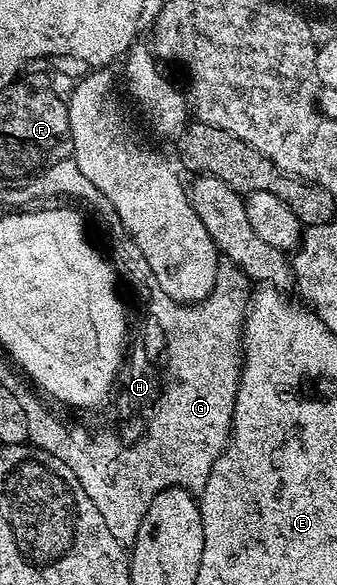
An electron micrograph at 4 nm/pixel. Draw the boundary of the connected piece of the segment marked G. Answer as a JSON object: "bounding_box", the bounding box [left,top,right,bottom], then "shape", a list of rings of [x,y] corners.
{"bounding_box":[81,262,250,546],"shape":[[[225,262],[217,269],[211,294],[206,300],[197,301],[197,312],[173,312],[173,308],[163,314],[157,312],[157,316],[163,316],[161,324],[169,328],[169,352],[173,352],[173,368],[181,368],[181,372],[171,373],[167,389],[169,396],[164,396],[165,404],[160,404],[160,409],[156,411],[149,436],[141,440],[132,451],[125,452],[121,457],[121,464],[93,466],[88,469],[89,476],[81,476],[81,485],[83,490],[87,490],[87,498],[95,502],[99,514],[103,514],[103,522],[107,522],[107,530],[111,530],[111,535],[120,544],[129,546],[136,540],[143,514],[147,514],[147,506],[151,506],[155,494],[165,488],[186,488],[189,492],[200,494],[215,462],[229,445],[233,430],[235,394],[243,363],[245,314],[249,310],[250,299],[249,277],[235,265]]]}

